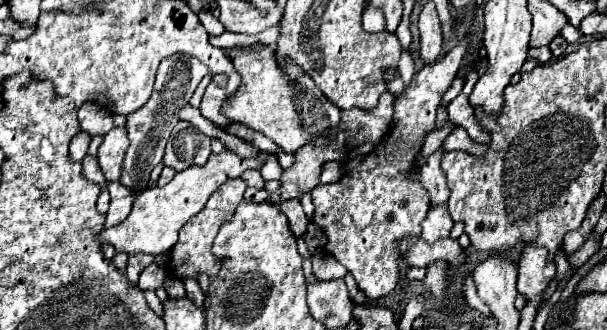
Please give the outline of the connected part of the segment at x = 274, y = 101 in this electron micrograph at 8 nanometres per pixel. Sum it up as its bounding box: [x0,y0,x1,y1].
[220,46,340,154]

